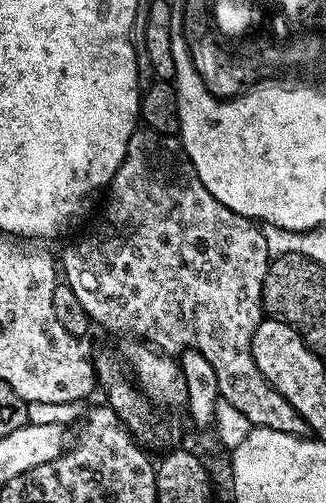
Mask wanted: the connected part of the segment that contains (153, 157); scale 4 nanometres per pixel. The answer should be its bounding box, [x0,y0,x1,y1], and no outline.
[61,128,308,435]

